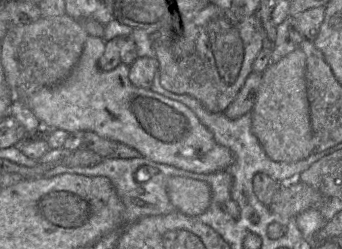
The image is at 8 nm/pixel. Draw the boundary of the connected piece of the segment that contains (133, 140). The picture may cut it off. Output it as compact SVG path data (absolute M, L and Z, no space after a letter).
M88 36L84 44L82 53L80 55L80 58L78 62L76 63L75 67L70 72L70 74L61 82L51 87L47 87L47 88L39 90L35 92L34 94L32 94L27 100L25 100L25 103L27 104L29 109L33 112L35 117L41 123L42 128L60 129L68 133L77 132L77 131L94 132L100 137L103 137L105 139L109 139L111 141L115 141L118 143L122 143L129 147L134 148L141 154L142 157L147 158L151 161L154 161L156 163L171 165L171 166L184 169L190 172L194 172L194 173L209 174L209 173L225 171L232 164L232 162L234 161L234 156L232 152L228 148L222 145L219 145L214 140L212 133L201 123L201 121L198 119L198 117L189 107L187 107L183 103L171 100L167 97L164 97L163 95L155 93L151 91L151 89L143 89L143 88L134 86L129 80L129 66L125 64L121 63L116 68L108 72L101 71L98 67L98 61L103 55L104 51L105 51L105 41L103 39L99 37Z

